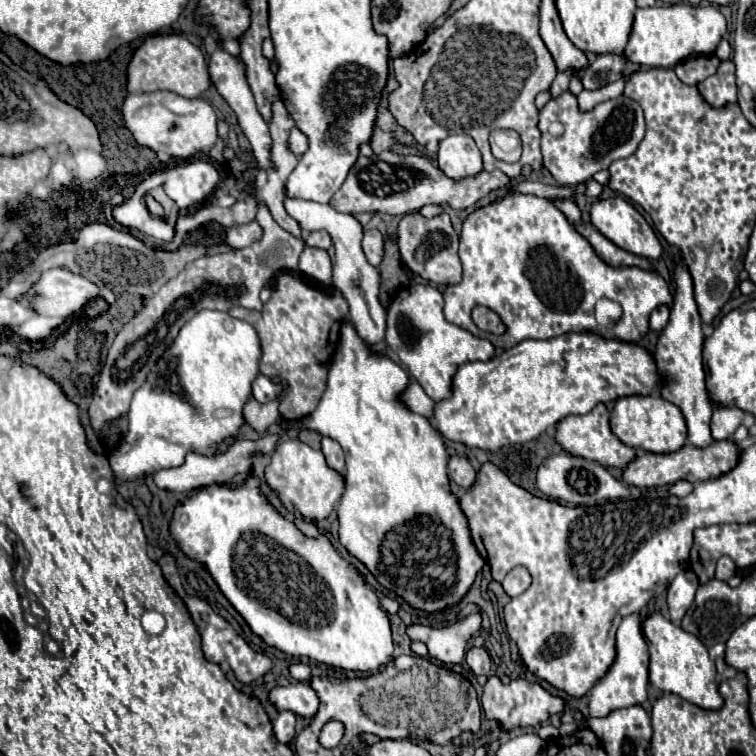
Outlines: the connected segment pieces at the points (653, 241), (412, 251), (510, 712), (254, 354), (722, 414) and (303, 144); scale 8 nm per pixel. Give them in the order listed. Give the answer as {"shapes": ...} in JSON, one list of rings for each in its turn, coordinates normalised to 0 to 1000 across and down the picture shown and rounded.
{"shapes":[[[[804,262],[804,265],[786,267],[783,278],[780,278],[780,294],[786,296],[786,302],[794,310],[799,310],[807,320],[812,320],[815,325],[820,325],[828,333],[836,333],[836,336],[857,341],[857,344],[870,344],[876,339],[876,323],[868,315],[865,304],[849,288],[849,283],[825,262]]],[[[556,280],[537,283],[526,296],[526,325],[532,336],[532,347],[574,376],[606,376],[611,370],[611,349],[606,341],[606,312],[598,302],[595,286],[582,283],[577,288],[561,288]]],[[[656,894],[646,897],[640,907],[640,918],[635,923],[643,950],[659,952],[667,966],[675,966],[680,960],[706,960],[725,952],[725,947],[749,939],[749,926],[741,921],[730,921],[725,913],[720,913],[712,902],[701,902],[696,897],[683,897],[672,905],[664,905]]],[[[267,410],[259,421],[249,423],[238,437],[233,452],[217,466],[206,487],[193,500],[193,508],[177,521],[169,545],[169,574],[156,598],[146,603],[151,632],[183,635],[198,624],[238,616],[246,598],[278,601],[278,595],[296,590],[299,579],[315,574],[323,561],[320,537],[331,526],[331,508],[341,497],[344,452],[339,437],[312,423],[299,413]]],[[[944,534],[943,540],[939,558],[942,579],[944,582],[963,582],[974,571],[974,566],[981,561],[984,545],[979,540],[960,540],[952,534]]],[[[386,169],[378,193],[381,193],[381,198],[384,198],[389,206],[399,206],[399,204],[405,201],[405,196],[407,196],[407,183],[405,183],[394,169]]]]}

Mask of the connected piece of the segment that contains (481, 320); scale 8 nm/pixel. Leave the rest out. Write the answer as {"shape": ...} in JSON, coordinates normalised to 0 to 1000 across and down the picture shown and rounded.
{"shape":[[[630,405],[624,410],[624,423],[627,429],[635,434],[635,437],[643,437],[643,439],[656,439],[656,442],[664,442],[667,439],[667,429],[661,426],[659,415],[640,407],[640,405]]]}

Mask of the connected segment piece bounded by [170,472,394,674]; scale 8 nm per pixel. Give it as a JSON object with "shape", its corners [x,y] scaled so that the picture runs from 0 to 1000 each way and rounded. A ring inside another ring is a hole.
{"shape":[[[336,624],[315,646],[280,640],[259,648],[257,656],[246,656],[230,672],[225,706],[246,738],[267,746],[278,757],[299,794],[354,854],[389,870],[410,870],[442,884],[484,892],[519,876],[521,849],[513,812],[503,804],[495,780],[484,775],[484,762],[450,735],[429,704],[421,712],[410,712],[378,688],[344,653],[344,635]]]}

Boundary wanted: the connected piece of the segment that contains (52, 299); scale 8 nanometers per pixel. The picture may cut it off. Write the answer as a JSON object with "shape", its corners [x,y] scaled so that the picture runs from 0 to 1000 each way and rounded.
{"shape":[[[79,354],[58,360],[45,384],[53,389],[42,399],[45,410],[56,418],[63,415],[71,421],[90,421],[111,410],[124,394],[135,392],[127,376]]]}

